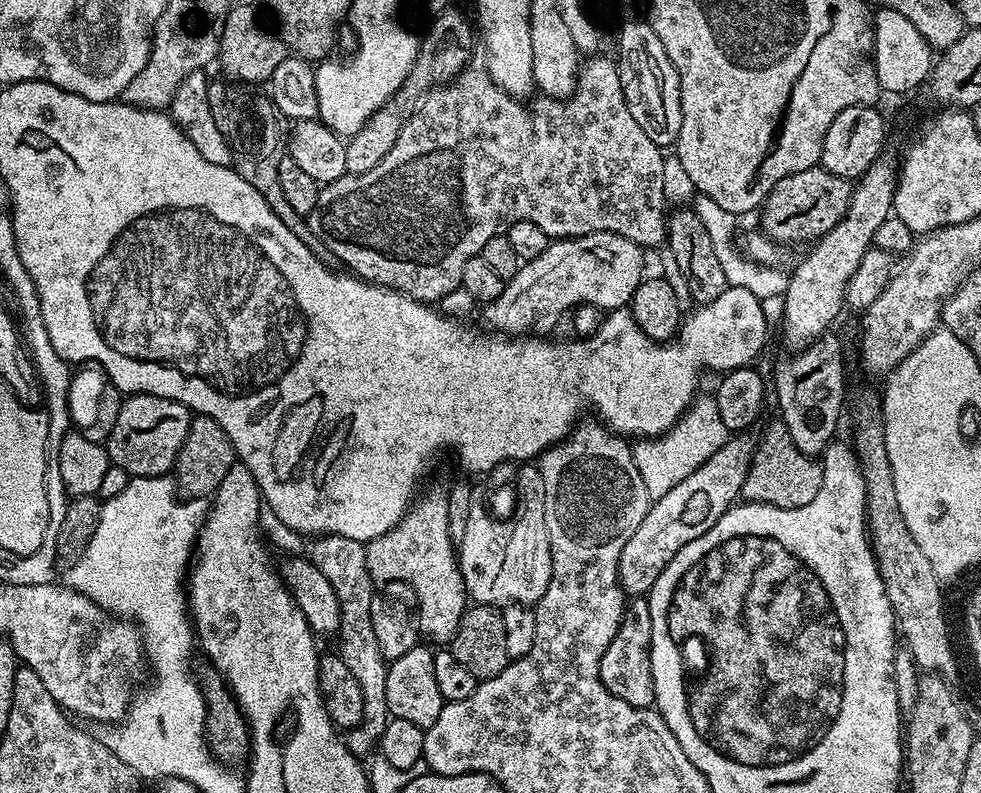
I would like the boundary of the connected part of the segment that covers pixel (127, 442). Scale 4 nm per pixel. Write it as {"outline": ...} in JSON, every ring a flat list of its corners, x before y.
{"outline":[[146,392,129,395,118,412,117,422,106,441,111,463,129,477,166,476,176,467,176,459,188,437,193,413,182,402,149,396]]}

